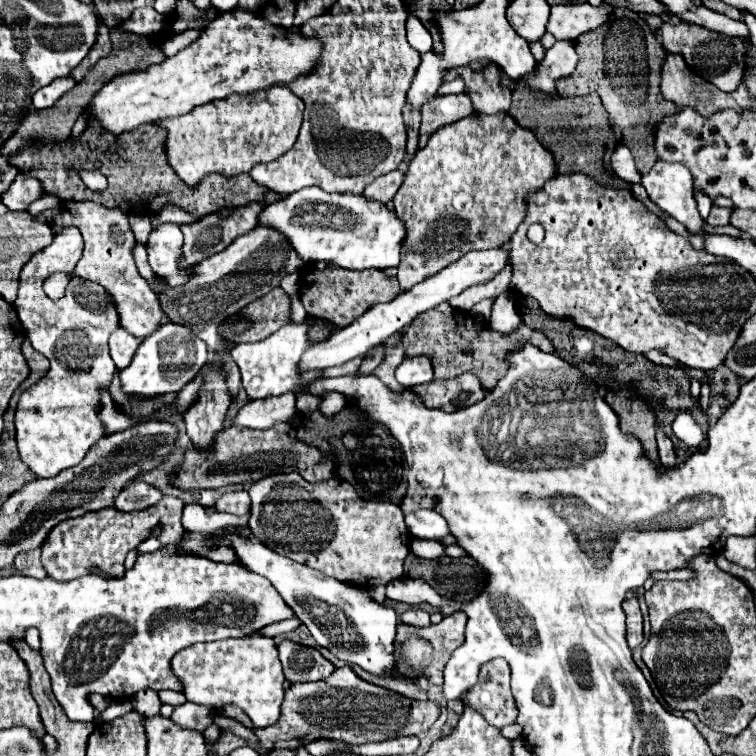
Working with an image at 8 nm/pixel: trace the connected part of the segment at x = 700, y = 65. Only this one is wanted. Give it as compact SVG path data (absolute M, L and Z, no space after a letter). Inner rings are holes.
M664 22L660 28L662 46L666 52L682 54L686 64L700 74L704 80L712 82L724 92L734 92L746 72L744 64L744 40L736 40L736 36L722 36L722 32L712 32L708 28L700 28L698 24L684 24L684 22Z

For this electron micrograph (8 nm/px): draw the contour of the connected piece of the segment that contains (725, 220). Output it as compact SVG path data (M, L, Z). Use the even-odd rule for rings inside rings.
M712 206L710 216L708 216L708 224L710 226L728 226L730 224L730 216L732 216L732 208Z

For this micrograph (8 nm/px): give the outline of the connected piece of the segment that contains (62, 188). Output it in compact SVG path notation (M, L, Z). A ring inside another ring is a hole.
M153 123L143 124L130 132L124 132L120 136L108 136L108 138L98 138L98 142L86 142L86 136L106 136L106 132L100 132L96 128L96 124L92 124L88 130L84 130L78 138L74 140L66 140L62 144L42 144L40 142L36 146L36 142L28 148L24 148L18 156L12 158L12 164L24 172L30 174L34 178L44 180L44 188L48 194L56 194L62 202L64 200L92 200L92 202L100 202L108 208L124 208L124 212L128 210L128 214L156 214L160 212L166 204L174 204L178 208L184 208L184 212L188 212L190 216L202 218L206 214L212 214L216 210L220 210L222 206L244 206L248 204L250 196L246 196L246 188L250 186L250 176L248 174L240 174L234 178L238 198L240 200L224 200L224 196L212 196L212 184L222 184L222 178L212 180L210 176L204 178L198 188L192 188L188 184L184 184L184 180L180 180L176 176L176 172L172 172L172 166L168 164L165 152L166 131ZM86 166L98 166L96 170L100 170L106 178L108 178L108 188L104 192L92 192L84 186L82 178L78 176L78 170L86 170Z

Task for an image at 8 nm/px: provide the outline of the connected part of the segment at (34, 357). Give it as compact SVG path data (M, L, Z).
M24 340L22 354L30 366L30 376L44 376L48 372L48 360L30 346L30 340Z

